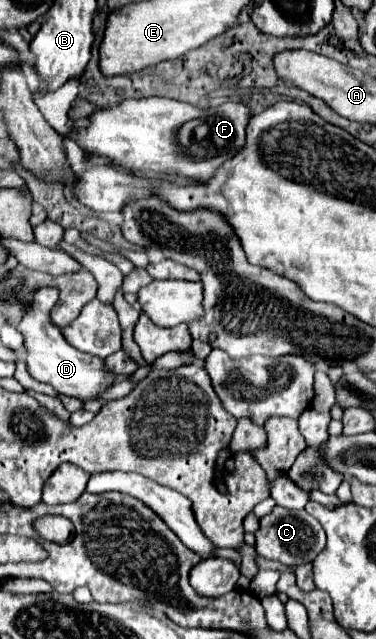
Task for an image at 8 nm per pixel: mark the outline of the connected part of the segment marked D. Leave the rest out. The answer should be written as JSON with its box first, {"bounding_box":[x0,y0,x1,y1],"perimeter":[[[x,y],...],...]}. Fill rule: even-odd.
{"bounding_box":[18,287,116,401],"perimeter":[[[42,287],[32,293],[32,299],[26,307],[24,317],[18,323],[18,331],[24,335],[24,347],[26,347],[26,365],[28,373],[40,381],[52,385],[58,393],[78,397],[82,401],[96,399],[104,389],[108,389],[116,375],[110,375],[104,371],[104,361],[98,361],[98,357],[90,357],[88,353],[82,353],[68,345],[68,341],[62,337],[60,327],[56,327],[50,319],[50,311],[58,301],[58,289],[56,287]]]}

